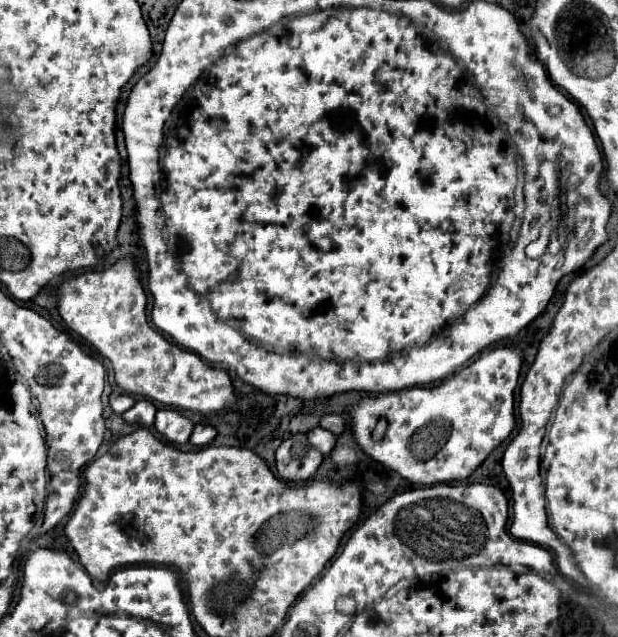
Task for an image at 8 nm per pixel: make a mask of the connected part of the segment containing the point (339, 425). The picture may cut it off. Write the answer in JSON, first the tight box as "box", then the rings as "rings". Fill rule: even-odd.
{"box":[321,414,345,436],"rings":[[[337,414],[323,416],[323,418],[321,418],[321,426],[323,426],[325,430],[331,430],[331,432],[337,434],[337,436],[345,432],[345,420],[343,420],[343,416],[337,416]]]}

